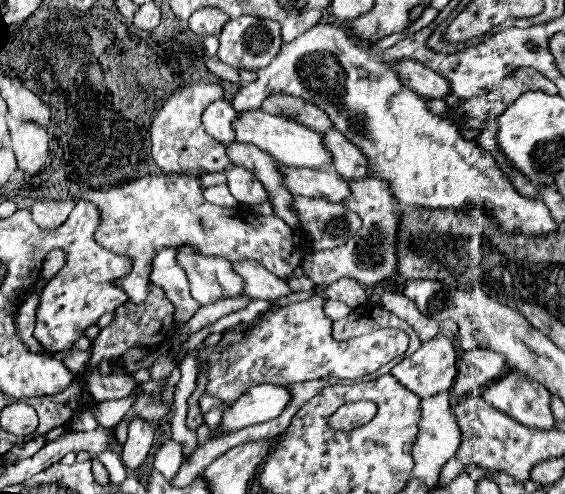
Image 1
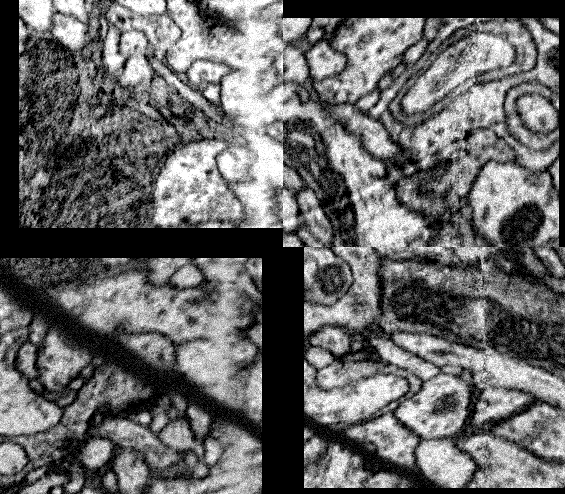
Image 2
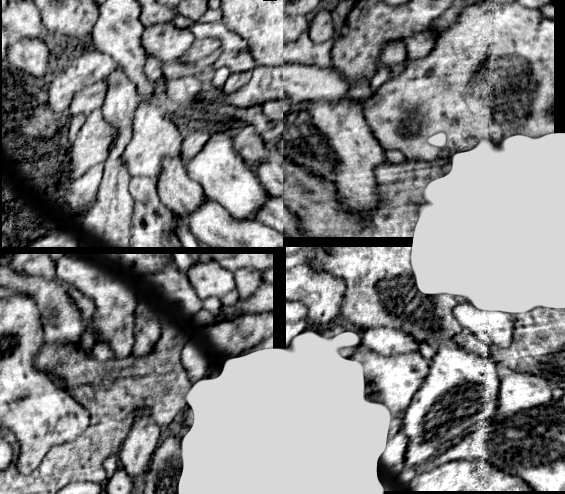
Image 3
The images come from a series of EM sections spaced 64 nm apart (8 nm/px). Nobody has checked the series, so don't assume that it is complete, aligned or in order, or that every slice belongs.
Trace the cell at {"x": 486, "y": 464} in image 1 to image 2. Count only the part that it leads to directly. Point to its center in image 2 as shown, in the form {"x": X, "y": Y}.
{"x": 504, "y": 469}

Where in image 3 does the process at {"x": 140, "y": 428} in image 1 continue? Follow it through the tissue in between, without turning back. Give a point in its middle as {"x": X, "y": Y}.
{"x": 136, "y": 453}

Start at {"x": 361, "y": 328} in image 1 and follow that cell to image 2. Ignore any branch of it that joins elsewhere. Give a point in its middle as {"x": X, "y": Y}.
{"x": 355, "y": 366}

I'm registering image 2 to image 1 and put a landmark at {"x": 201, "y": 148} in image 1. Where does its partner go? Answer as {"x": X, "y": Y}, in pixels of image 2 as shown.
{"x": 222, "y": 198}

